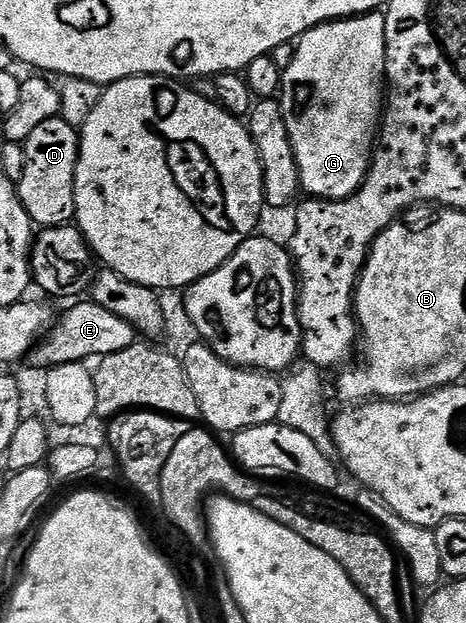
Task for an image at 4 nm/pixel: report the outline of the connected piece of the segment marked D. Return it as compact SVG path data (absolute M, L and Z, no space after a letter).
M61 116L49 119L49 123L41 123L33 130L33 135L22 144L27 162L25 175L17 182L19 201L25 211L31 216L32 222L43 229L56 229L59 225L69 225L75 221L75 172L79 162L79 134L80 130L63 121Z

